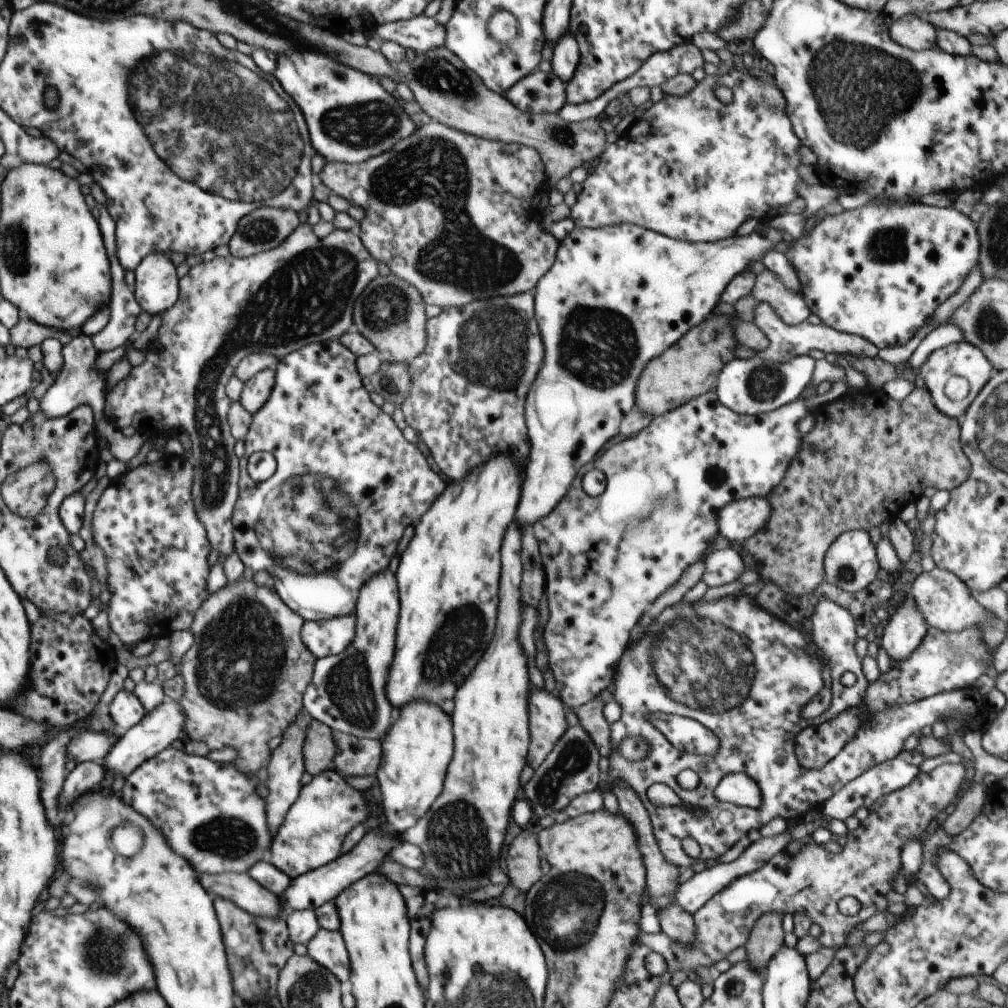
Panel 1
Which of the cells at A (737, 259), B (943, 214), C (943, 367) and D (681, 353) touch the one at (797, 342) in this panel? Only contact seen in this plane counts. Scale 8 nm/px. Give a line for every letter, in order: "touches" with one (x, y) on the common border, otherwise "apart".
A: apart
B: touches (851, 334)
C: apart
D: touches (753, 311)

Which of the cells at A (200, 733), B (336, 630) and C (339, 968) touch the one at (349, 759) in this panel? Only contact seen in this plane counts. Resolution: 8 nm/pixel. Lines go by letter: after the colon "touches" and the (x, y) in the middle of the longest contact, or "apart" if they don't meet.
A: apart
B: apart
C: apart

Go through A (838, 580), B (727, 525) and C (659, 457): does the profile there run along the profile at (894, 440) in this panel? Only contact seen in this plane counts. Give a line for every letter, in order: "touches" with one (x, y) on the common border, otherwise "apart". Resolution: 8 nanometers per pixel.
A: touches (833, 542)
B: touches (765, 522)
C: touches (787, 466)

